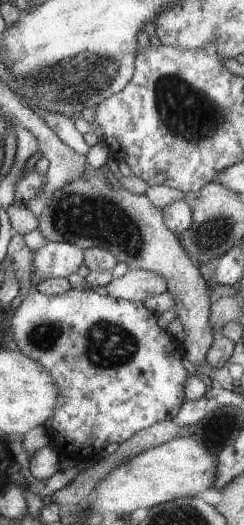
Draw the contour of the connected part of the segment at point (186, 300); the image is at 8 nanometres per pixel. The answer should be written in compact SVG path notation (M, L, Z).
M88 164L88 168L79 178L60 188L54 194L46 211L38 218L38 229L49 241L67 241L82 249L93 247L107 249L113 253L119 263L124 262L130 269L145 269L165 277L168 292L172 294L175 301L173 312L182 323L185 340L181 347L184 349L185 358L191 361L195 367L205 364L206 352L216 339L209 322L212 303L210 286L203 278L197 264L192 261L189 253L183 248L178 235L165 226L162 210L158 210L146 195L133 194L121 187L120 184L112 188L103 172Z

